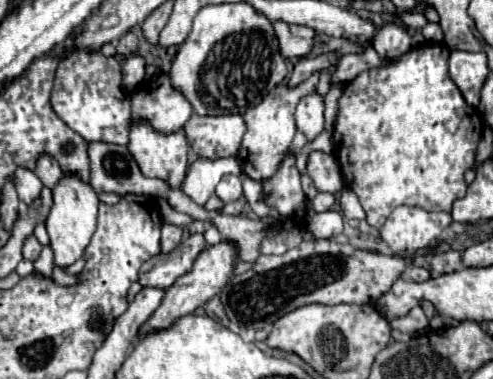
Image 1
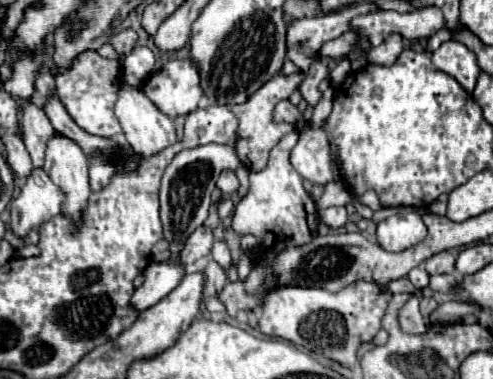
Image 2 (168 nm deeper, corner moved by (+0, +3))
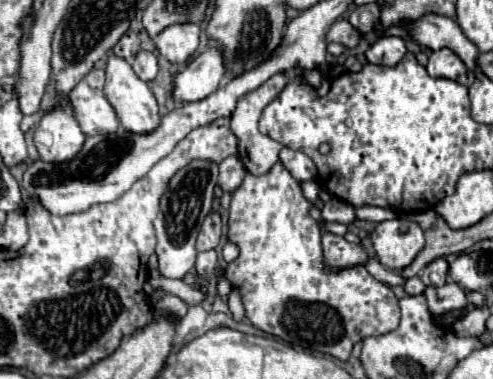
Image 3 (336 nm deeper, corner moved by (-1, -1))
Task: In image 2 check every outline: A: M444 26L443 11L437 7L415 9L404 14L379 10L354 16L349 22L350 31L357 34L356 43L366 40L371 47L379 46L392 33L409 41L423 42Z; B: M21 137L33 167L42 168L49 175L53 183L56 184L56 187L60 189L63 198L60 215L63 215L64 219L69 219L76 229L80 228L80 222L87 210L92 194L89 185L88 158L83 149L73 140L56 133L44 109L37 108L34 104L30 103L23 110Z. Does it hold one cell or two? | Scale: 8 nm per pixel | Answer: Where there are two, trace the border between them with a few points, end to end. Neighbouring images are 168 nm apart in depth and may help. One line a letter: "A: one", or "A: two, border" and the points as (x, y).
A: one
B: two, border (55, 132), (46, 142), (42, 168)

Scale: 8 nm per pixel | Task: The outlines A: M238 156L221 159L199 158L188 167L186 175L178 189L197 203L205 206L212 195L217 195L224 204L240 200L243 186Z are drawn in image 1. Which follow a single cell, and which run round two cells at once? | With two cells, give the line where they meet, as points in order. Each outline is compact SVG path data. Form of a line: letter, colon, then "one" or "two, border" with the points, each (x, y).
A: two, border (238, 175), (236, 173), (226, 173), (216, 184), (216, 193)

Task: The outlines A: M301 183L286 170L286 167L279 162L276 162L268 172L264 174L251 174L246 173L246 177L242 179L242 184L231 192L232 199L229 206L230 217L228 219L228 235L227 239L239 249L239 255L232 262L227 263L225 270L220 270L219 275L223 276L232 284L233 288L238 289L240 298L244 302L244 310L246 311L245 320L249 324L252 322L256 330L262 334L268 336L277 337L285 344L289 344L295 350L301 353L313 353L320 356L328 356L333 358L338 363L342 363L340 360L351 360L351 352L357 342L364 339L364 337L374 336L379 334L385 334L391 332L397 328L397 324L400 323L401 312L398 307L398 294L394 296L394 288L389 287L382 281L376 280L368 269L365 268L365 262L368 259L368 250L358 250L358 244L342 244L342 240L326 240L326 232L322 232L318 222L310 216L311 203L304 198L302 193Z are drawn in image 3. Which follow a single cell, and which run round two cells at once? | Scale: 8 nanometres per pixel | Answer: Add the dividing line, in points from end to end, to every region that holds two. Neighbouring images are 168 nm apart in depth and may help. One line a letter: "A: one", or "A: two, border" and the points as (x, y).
A: two, border (321, 230), (320, 244), (323, 261), (330, 270), (358, 263), (364, 265)

